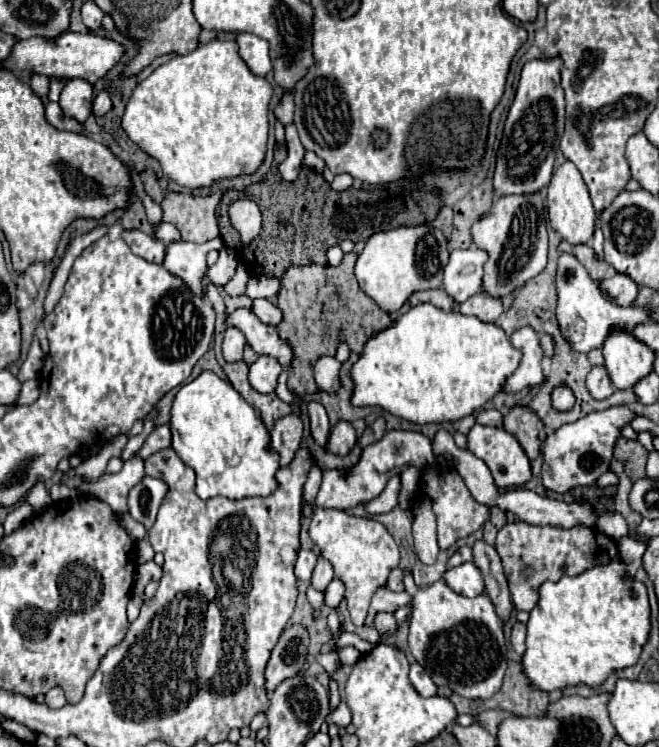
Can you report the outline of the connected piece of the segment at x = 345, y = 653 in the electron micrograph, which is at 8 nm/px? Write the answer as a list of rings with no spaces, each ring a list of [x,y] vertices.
[[[344,646],[344,648],[338,650],[338,658],[340,658],[340,662],[342,662],[344,666],[352,666],[352,664],[358,662],[360,652],[358,652],[354,646]]]

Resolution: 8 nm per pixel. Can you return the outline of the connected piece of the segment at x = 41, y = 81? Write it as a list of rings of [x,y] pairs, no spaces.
[[[34,74],[30,78],[30,88],[34,90],[36,96],[46,98],[48,96],[48,88],[50,88],[50,78],[48,76],[42,76],[42,74]]]

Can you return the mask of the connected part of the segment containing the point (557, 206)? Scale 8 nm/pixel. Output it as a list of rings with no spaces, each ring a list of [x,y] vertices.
[[[566,160],[562,166],[558,166],[552,174],[552,182],[548,184],[548,216],[552,228],[570,244],[584,244],[592,238],[594,232],[594,208],[590,202],[588,188],[582,180],[582,174],[578,172],[576,164],[570,164]]]

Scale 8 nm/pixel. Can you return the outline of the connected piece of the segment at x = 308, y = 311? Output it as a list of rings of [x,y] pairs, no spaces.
[[[350,252],[336,268],[316,264],[290,266],[288,272],[282,276],[282,290],[278,294],[282,322],[274,328],[294,352],[288,376],[288,388],[294,394],[312,394],[310,370],[314,362],[324,354],[334,356],[340,340],[348,342],[348,346],[356,354],[360,354],[362,346],[374,332],[390,326],[390,316],[382,312],[382,308],[378,308],[378,304],[374,304],[374,300],[370,300],[360,290],[354,276],[354,262],[356,254]]]

